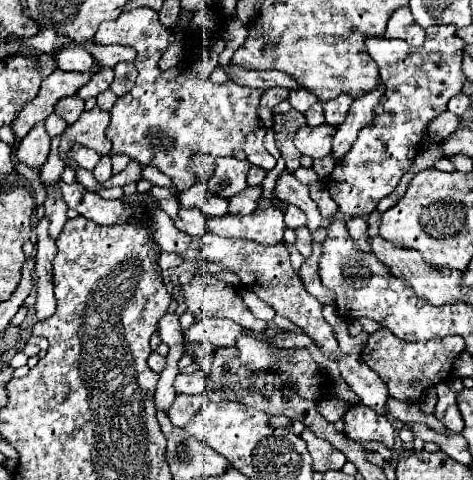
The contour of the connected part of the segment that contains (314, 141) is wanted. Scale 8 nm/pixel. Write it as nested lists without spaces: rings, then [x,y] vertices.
[[[322,124],[322,126],[302,126],[296,136],[294,136],[294,146],[312,158],[324,158],[330,154],[330,146],[332,146],[332,132],[336,132],[336,128],[332,128],[330,124]]]

